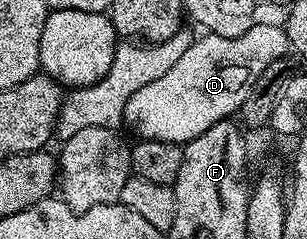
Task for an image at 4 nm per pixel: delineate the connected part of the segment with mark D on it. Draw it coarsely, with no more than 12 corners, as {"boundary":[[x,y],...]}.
{"boundary":[[263,20],[195,39],[123,121],[182,146],[233,117],[289,47]]}

